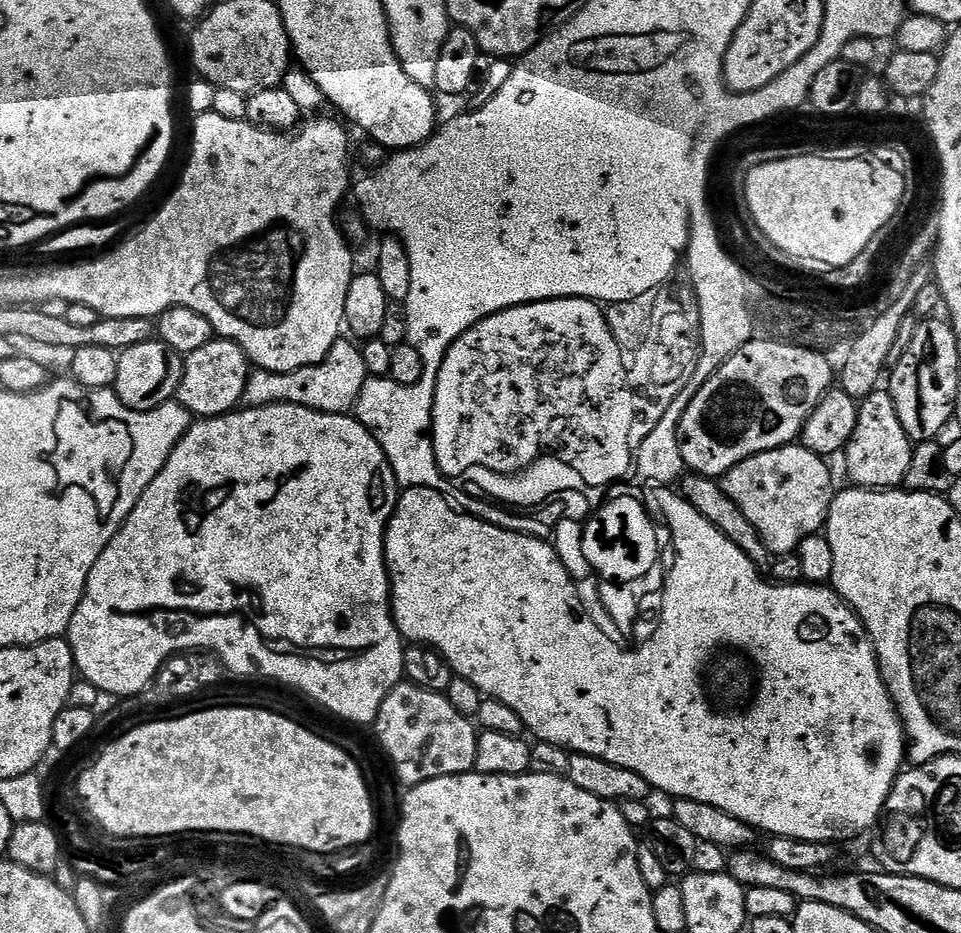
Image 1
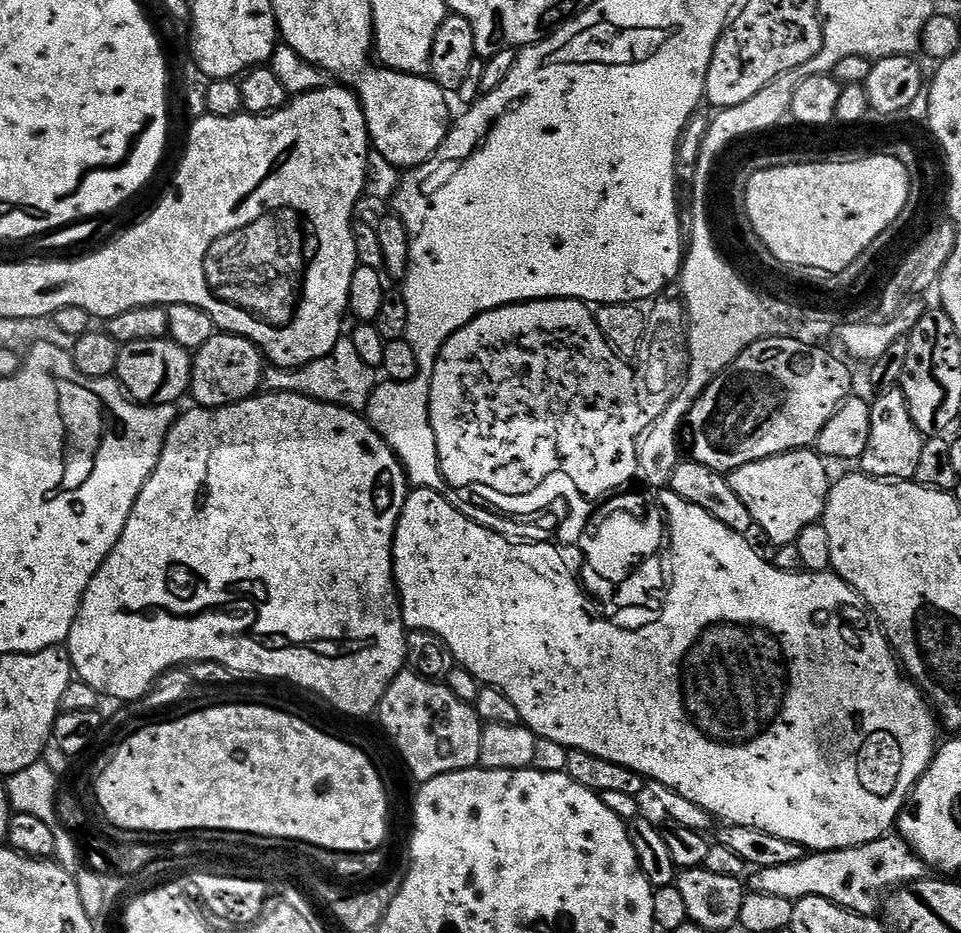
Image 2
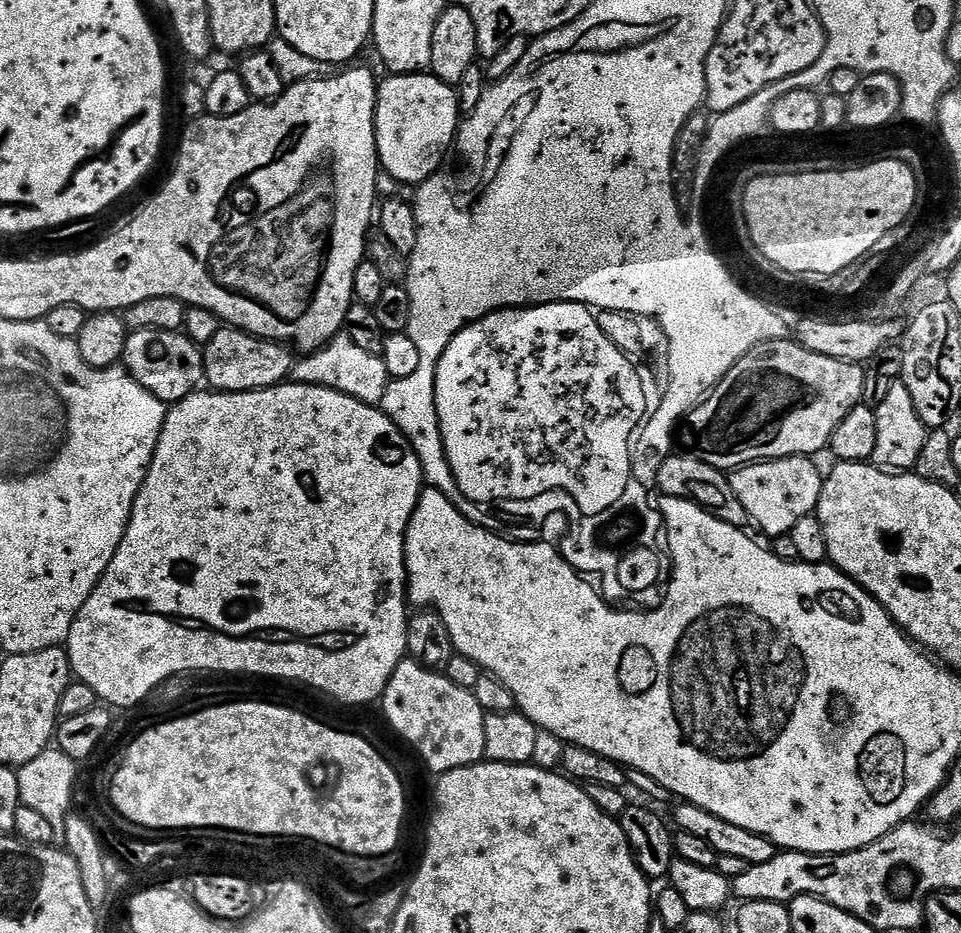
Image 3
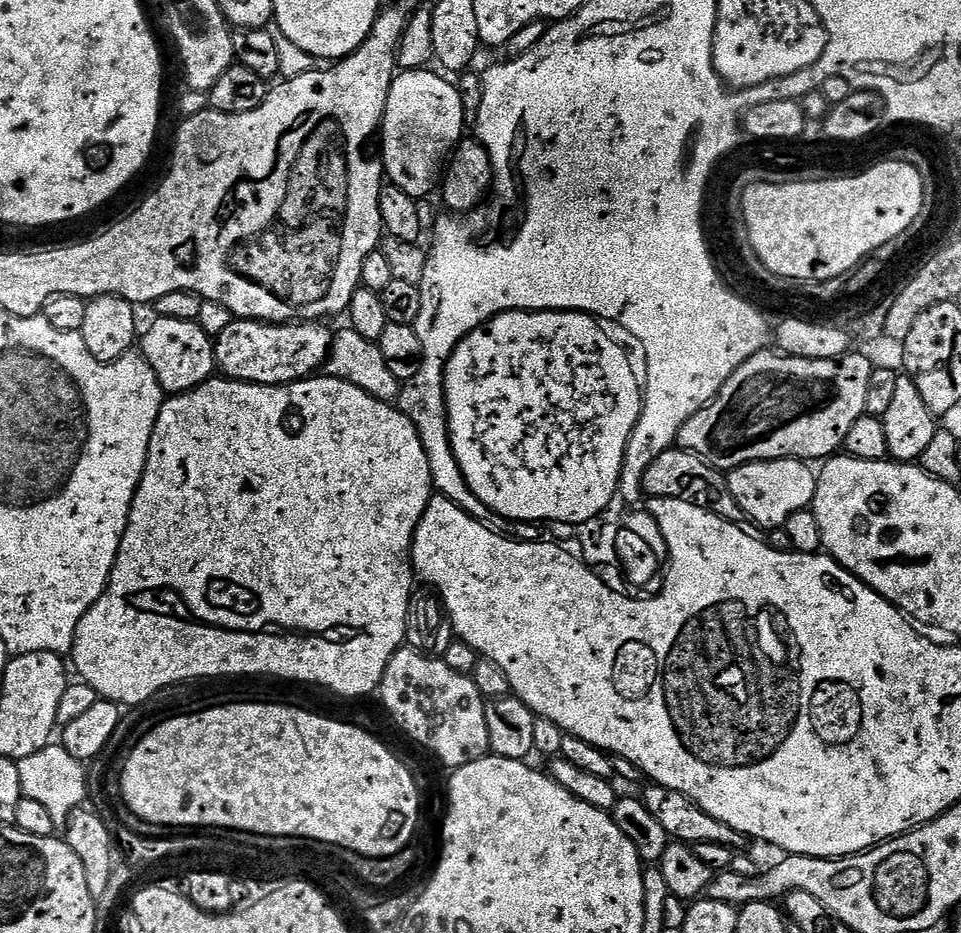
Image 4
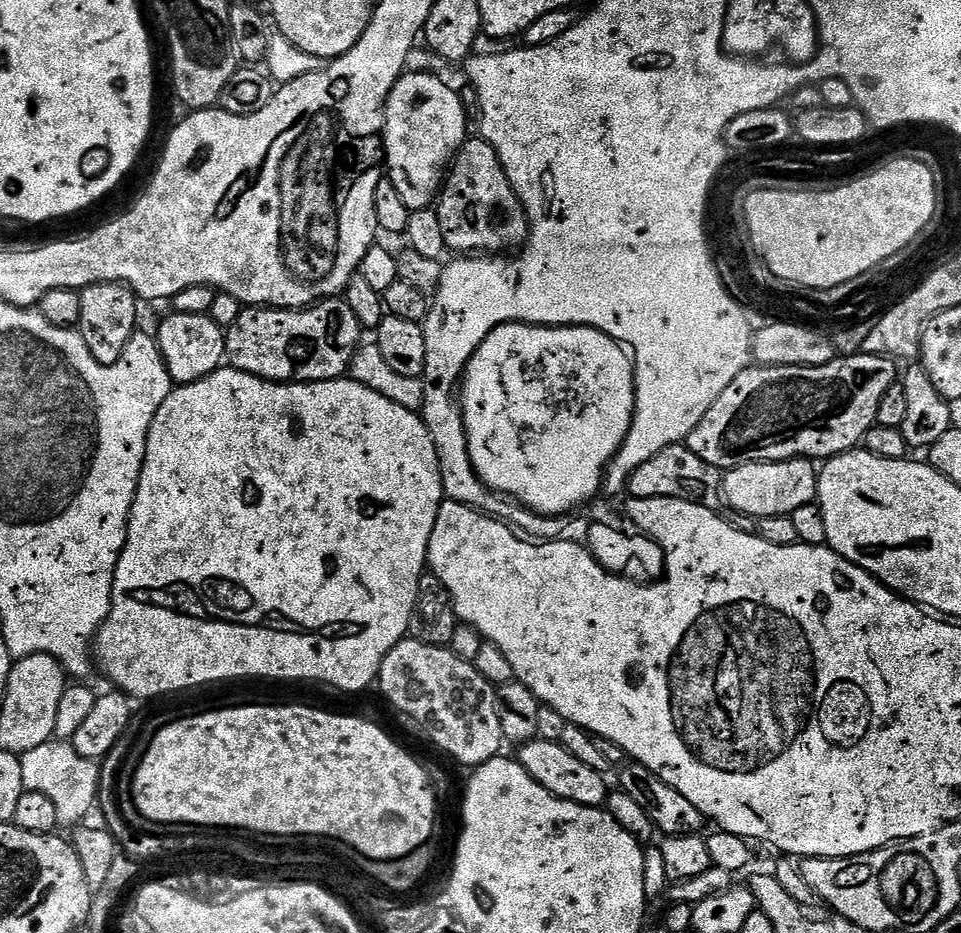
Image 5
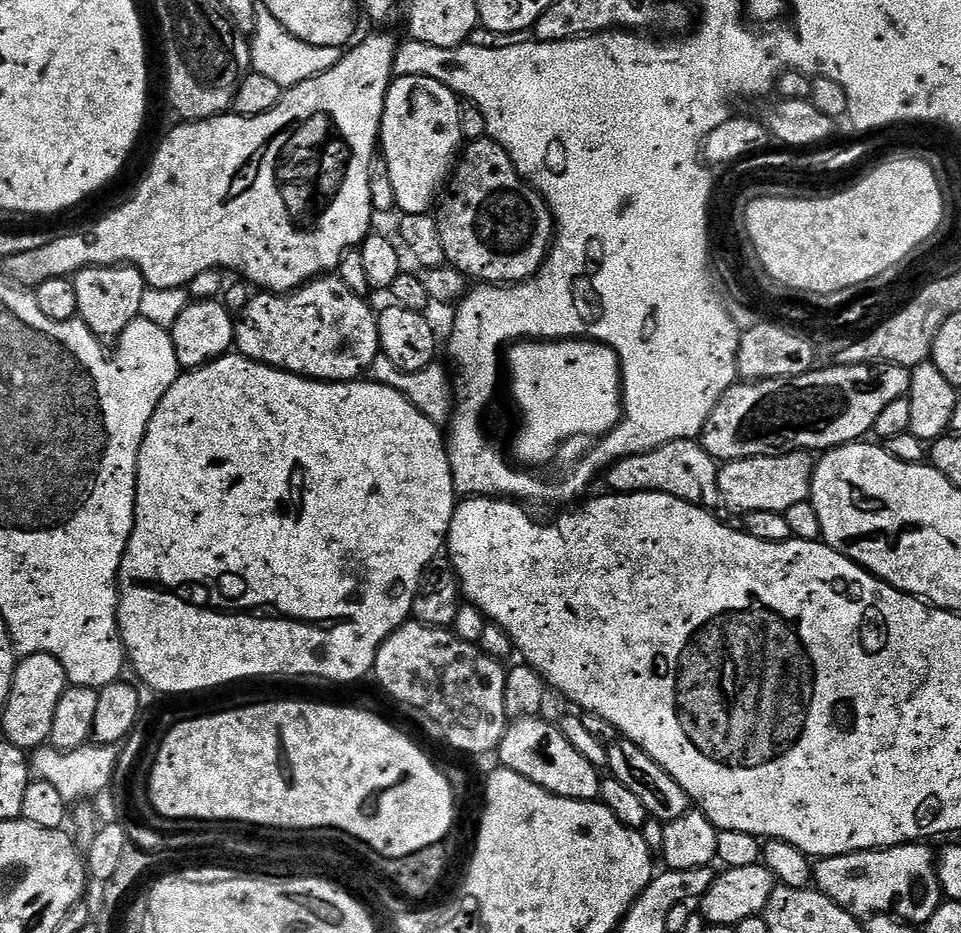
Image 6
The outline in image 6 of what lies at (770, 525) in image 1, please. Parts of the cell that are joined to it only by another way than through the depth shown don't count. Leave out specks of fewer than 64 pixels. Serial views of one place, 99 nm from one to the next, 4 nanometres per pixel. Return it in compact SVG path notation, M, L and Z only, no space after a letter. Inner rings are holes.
M785 452L782 456L755 456L745 460L730 460L720 468L718 486L723 507L747 514L754 510L785 512L790 506L808 500L812 494L814 460L806 452Z

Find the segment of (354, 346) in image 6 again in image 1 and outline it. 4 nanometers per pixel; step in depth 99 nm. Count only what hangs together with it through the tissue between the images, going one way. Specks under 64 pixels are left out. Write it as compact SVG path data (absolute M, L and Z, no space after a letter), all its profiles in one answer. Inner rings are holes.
M214 338L202 350L194 350L184 357L184 373L175 399L196 418L225 416L241 407L246 382L250 375L250 361L235 340Z

